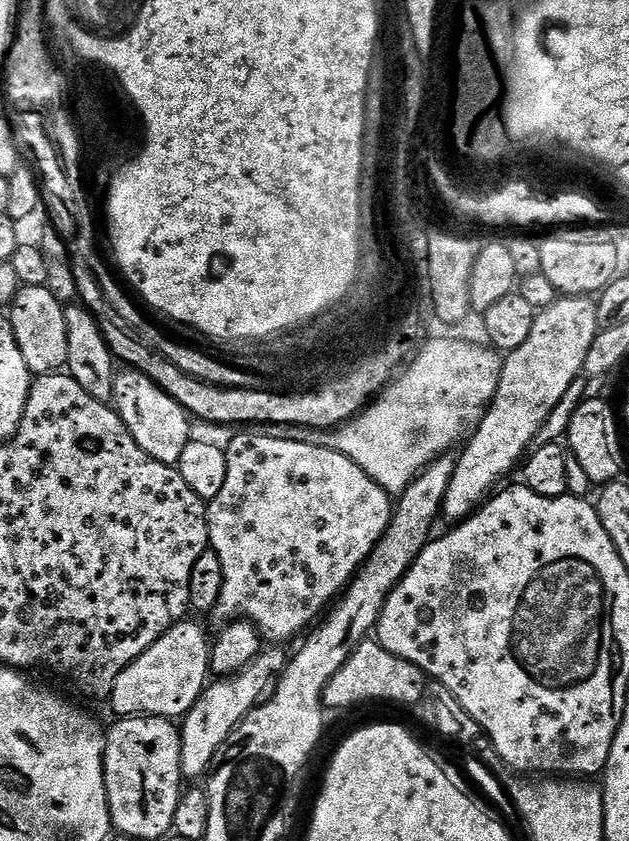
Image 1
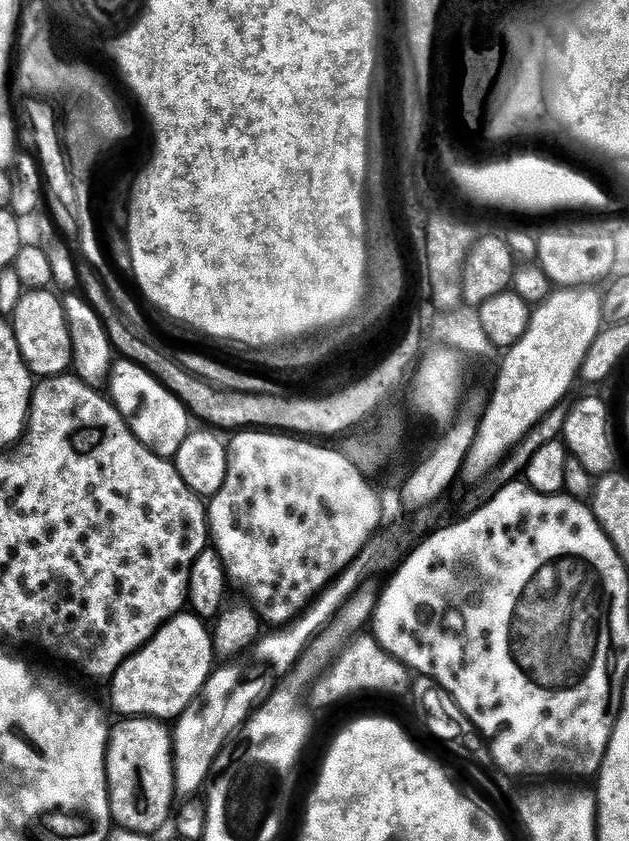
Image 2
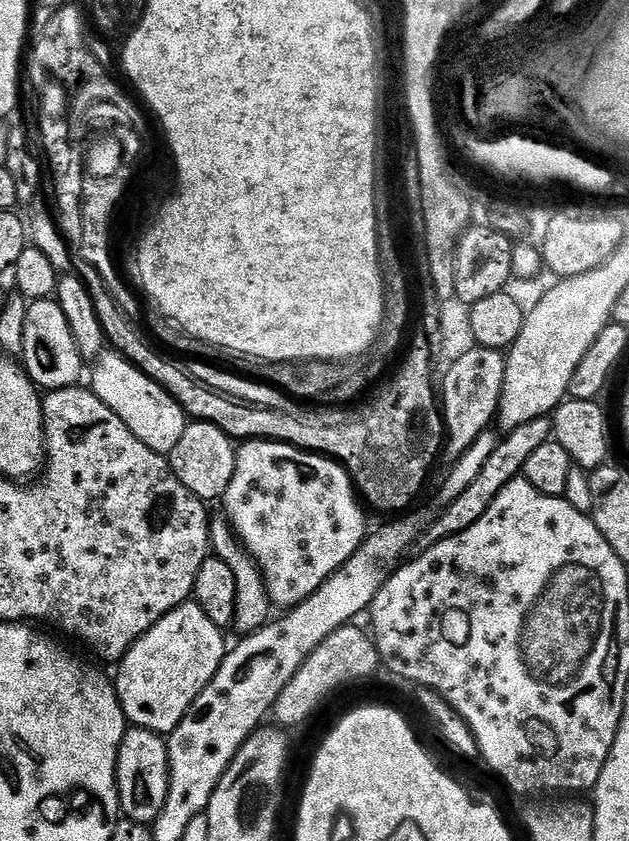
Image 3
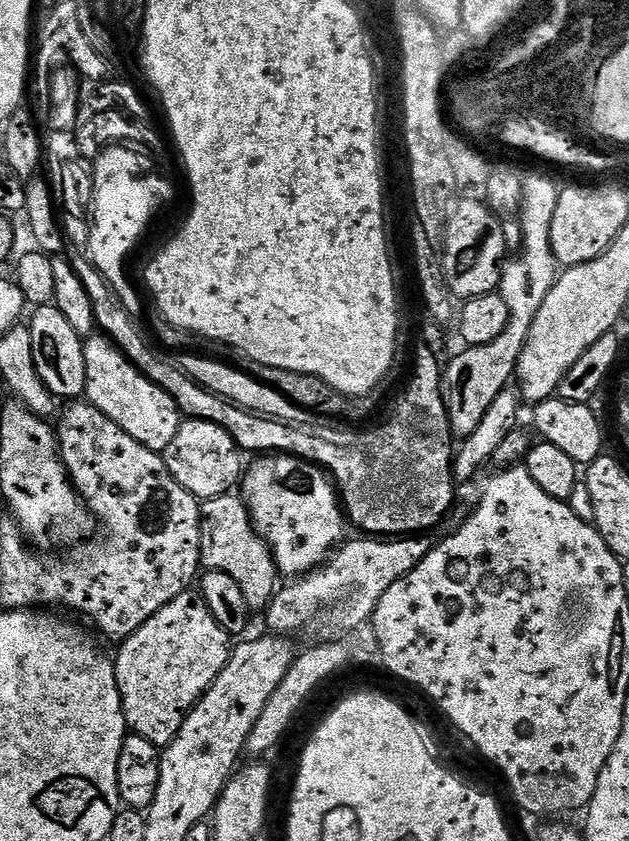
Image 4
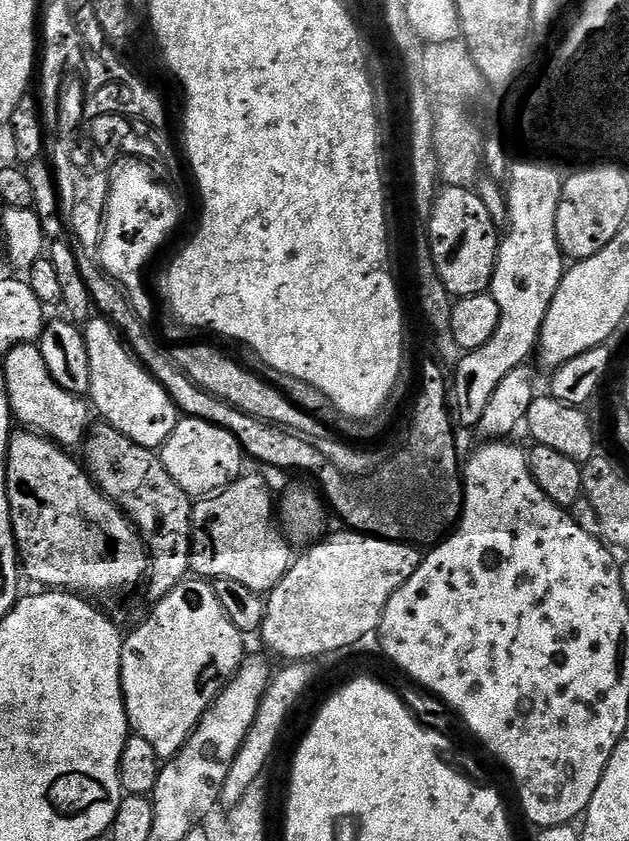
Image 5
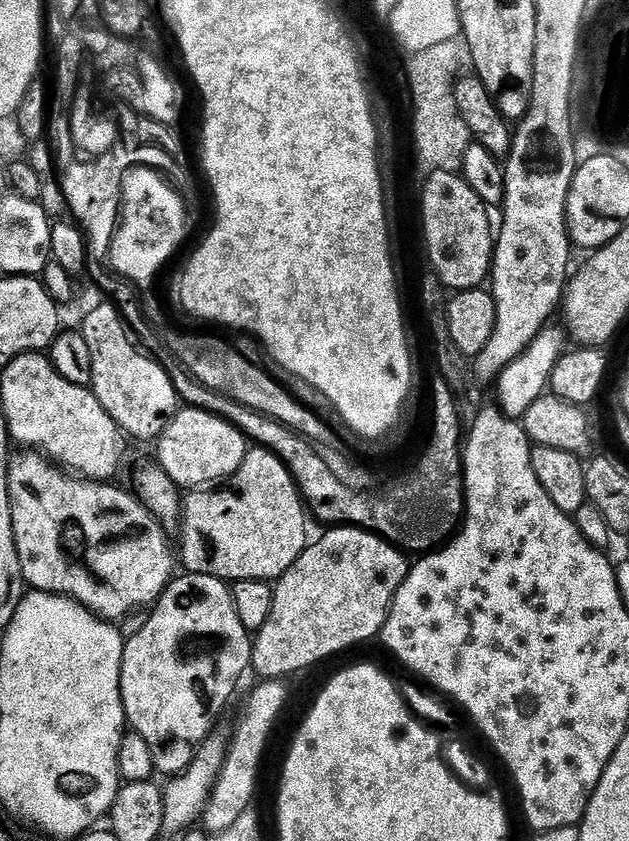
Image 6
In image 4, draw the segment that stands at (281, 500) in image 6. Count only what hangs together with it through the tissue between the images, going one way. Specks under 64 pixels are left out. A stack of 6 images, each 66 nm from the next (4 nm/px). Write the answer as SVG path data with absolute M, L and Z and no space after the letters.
M229 494L219 496L213 500L206 500L200 506L200 562L205 569L222 574L230 574L234 582L238 582L238 587L242 589L242 594L246 594L246 602L249 609L267 609L272 603L272 597L278 591L278 573L276 561L272 559L272 551L264 543L264 539L259 536L252 526L252 517L248 514L248 508L239 495Z

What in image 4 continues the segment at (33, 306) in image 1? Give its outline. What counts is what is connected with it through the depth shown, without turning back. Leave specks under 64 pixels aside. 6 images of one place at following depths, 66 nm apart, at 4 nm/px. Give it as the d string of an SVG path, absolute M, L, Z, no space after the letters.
M54 304L39 305L28 322L31 330L31 349L34 350L35 368L43 384L57 399L76 400L85 393L86 362L83 337L63 317Z

